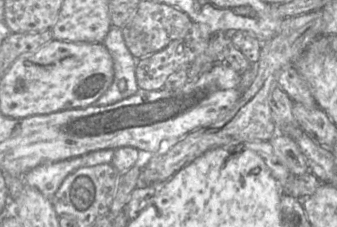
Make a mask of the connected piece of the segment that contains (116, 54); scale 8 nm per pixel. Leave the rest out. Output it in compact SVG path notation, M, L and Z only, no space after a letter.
M111 27L103 40L114 64L114 79L107 91L93 104L106 106L131 97L140 91L136 82L136 66L140 58L135 58L127 48L122 30Z

